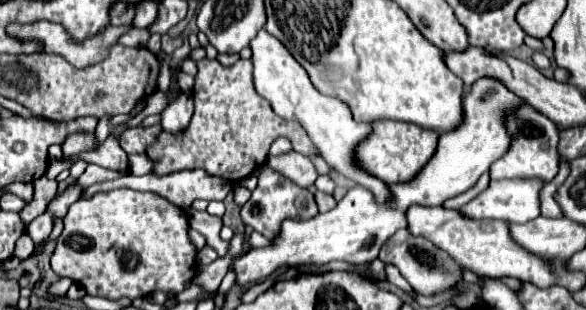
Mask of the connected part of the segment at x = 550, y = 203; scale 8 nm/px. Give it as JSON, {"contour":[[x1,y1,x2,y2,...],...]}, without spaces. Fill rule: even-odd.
{"contour":[[566,159,560,161,560,173,548,185,544,185,544,189,542,189,542,215,544,217,562,217,562,211,560,211,554,195,556,195,560,183,564,183,564,179,568,177,568,173,570,173,568,169,570,169,570,161,566,161]]}

